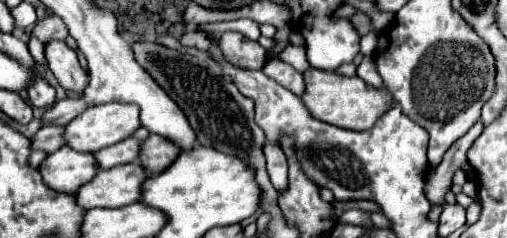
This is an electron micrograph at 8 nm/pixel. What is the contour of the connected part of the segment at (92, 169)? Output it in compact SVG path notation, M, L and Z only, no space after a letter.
M68 145L48 155L40 163L40 173L46 185L60 193L76 193L84 183L92 181L98 173L94 153L74 151Z

